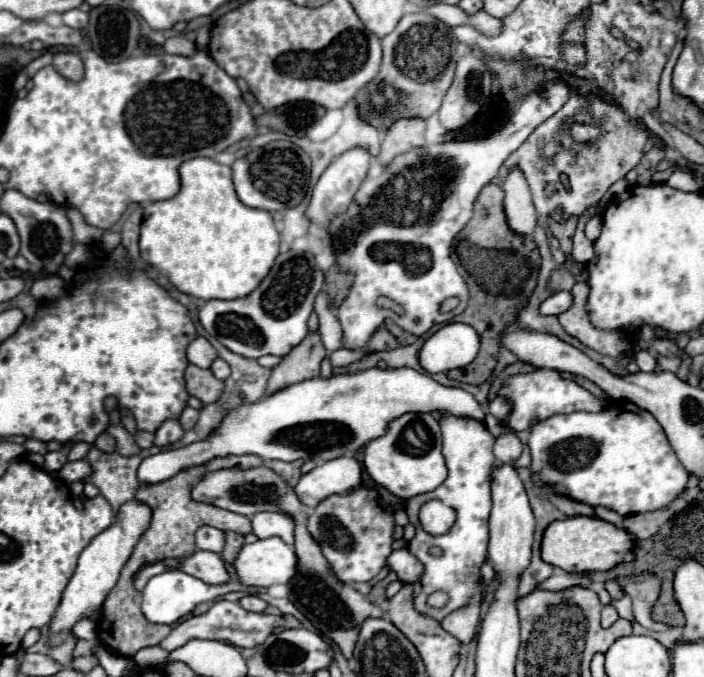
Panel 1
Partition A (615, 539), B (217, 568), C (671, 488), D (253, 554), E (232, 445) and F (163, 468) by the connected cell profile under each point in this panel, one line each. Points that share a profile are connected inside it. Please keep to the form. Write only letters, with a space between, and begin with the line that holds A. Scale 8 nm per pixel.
A
B
C
D
E F

